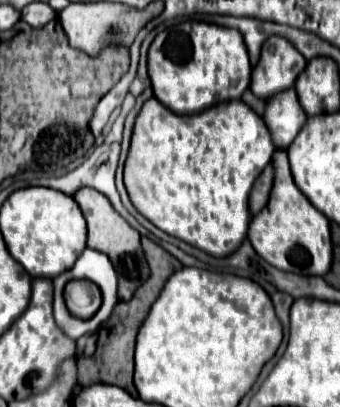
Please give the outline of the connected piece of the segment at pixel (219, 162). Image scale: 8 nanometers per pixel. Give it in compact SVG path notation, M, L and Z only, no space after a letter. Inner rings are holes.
M154 97L148 99L134 123L134 135L132 135L132 143L130 143L130 153L128 153L128 159L126 159L126 165L124 165L124 185L126 185L126 191L130 195L130 201L134 203L134 207L150 221L154 223L158 229L162 229L164 233L176 237L176 239L182 239L186 243L190 243L192 247L198 247L214 257L226 257L230 255L232 251L236 251L242 241L246 239L248 235L248 225L250 225L250 219L252 219L252 213L248 209L248 197L250 197L250 191L252 191L252 185L256 181L256 177L262 173L262 169L272 161L272 153L276 151L274 143L272 143L272 137L270 137L270 131L264 123L264 119L260 115L256 115L246 103L242 101L228 101L224 105L216 105L212 109L206 109L204 113L196 113L196 115L176 115L172 113L170 109L164 109L164 105L160 105L160 101L156 101Z

